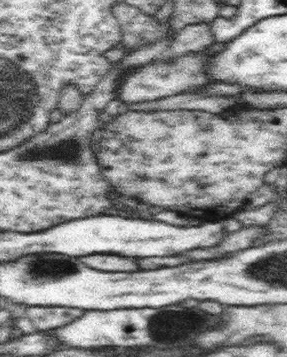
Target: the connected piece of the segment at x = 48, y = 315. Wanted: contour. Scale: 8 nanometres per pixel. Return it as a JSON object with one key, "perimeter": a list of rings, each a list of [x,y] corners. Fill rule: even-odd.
{"perimeter":[[[26,308],[26,318],[36,326],[36,331],[52,331],[56,328],[66,326],[81,318],[85,310],[80,308]]]}

